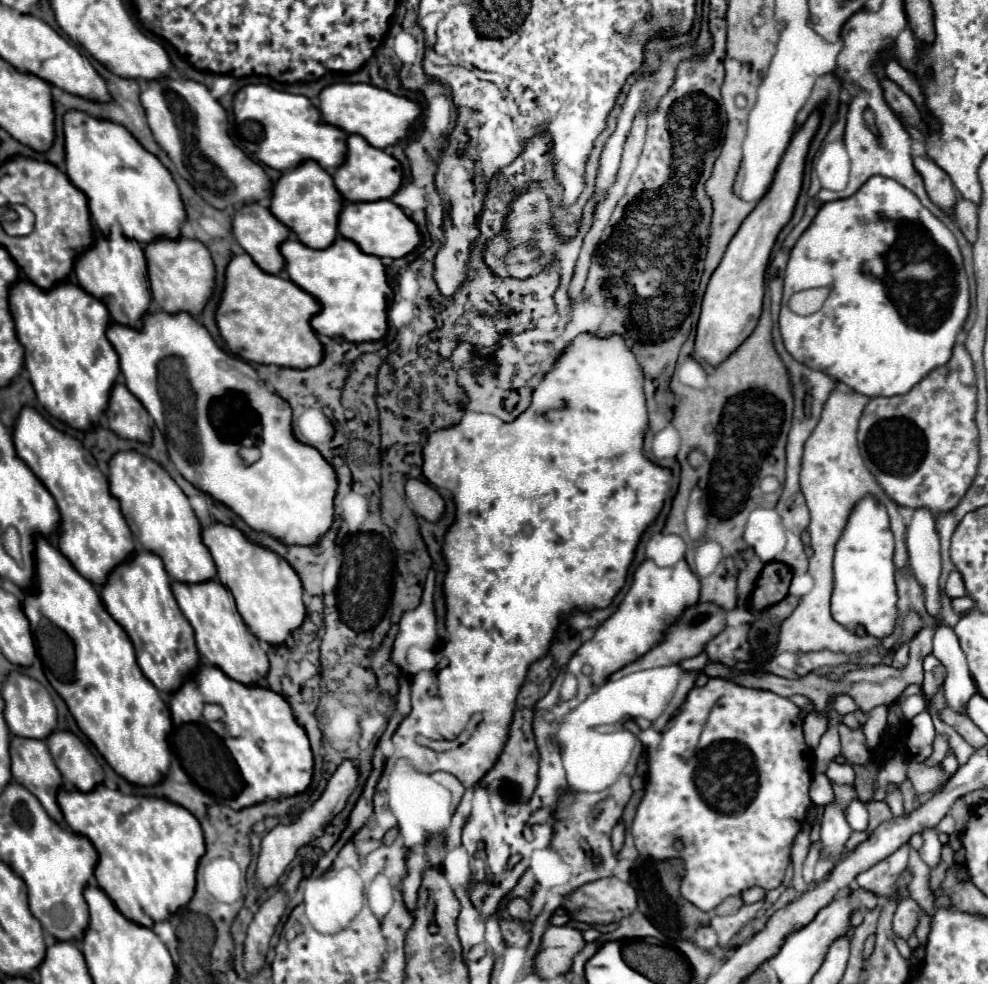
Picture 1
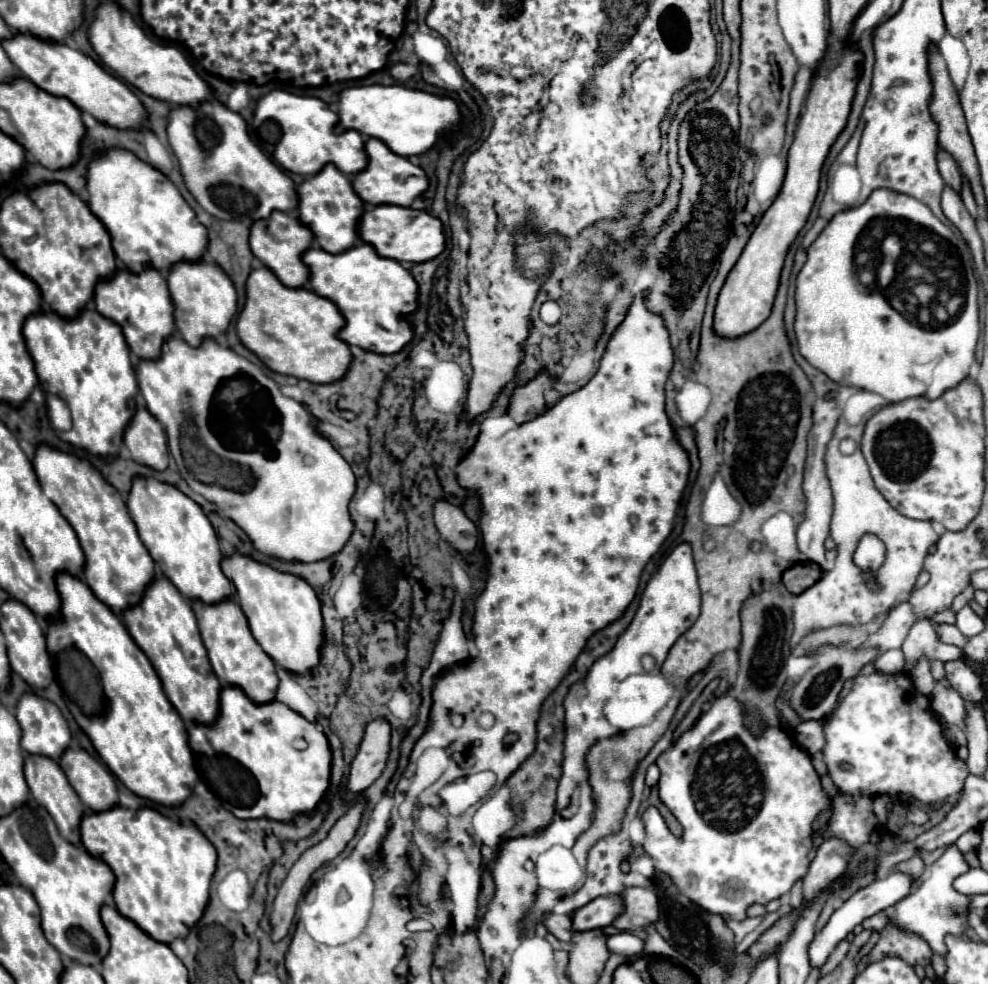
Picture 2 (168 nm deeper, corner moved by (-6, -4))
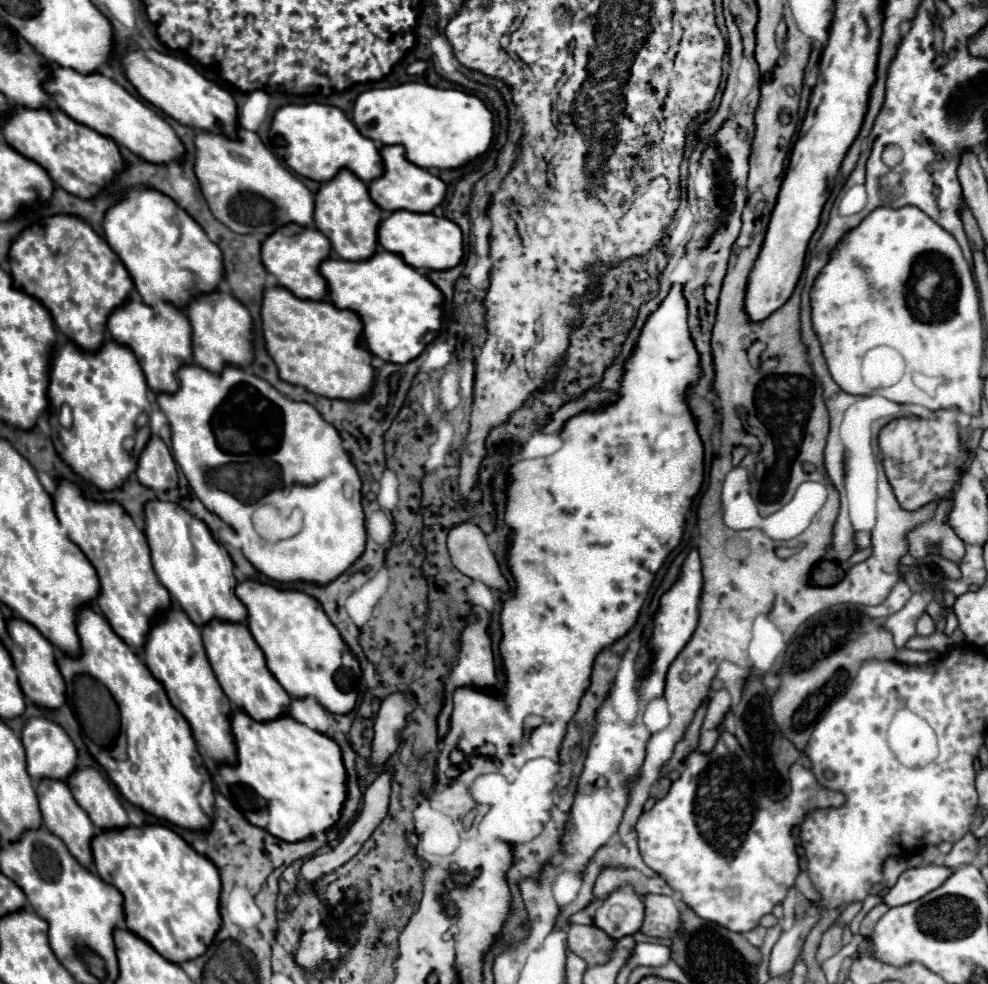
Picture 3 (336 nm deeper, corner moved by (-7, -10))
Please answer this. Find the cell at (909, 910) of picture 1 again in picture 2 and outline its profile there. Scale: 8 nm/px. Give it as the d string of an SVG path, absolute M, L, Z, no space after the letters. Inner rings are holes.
M892 922L886 924L886 928L880 932L880 940L868 954L868 962L878 962L886 956L898 956L910 966L926 966L932 962L932 950L930 946L908 932L902 932L892 926Z

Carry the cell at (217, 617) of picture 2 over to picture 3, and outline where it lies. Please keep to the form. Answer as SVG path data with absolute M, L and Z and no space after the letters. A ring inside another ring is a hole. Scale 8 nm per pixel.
M211 620L203 626L203 644L207 650L209 664L219 680L225 696L233 702L235 708L245 710L253 720L275 720L289 710L291 696L275 680L275 676L265 666L261 648L255 644L245 622L223 622Z

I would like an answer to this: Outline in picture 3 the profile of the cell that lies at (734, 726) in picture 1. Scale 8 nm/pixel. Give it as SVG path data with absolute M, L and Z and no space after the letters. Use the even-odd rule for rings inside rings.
M721 730L721 736L719 736L719 740L717 740L717 744L715 744L715 748L713 748L711 752L699 752L699 750L691 752L691 754L687 756L687 760L685 760L685 766L687 766L685 772L681 774L679 780L675 780L675 782L671 784L667 796L661 798L659 802L655 802L655 806L653 806L651 810L643 812L643 818L637 820L637 826L635 826L635 828L637 828L637 836L639 836L639 850L641 850L641 856L643 856L645 864L647 864L649 868L653 868L673 890L677 890L677 892L681 892L681 894L685 896L685 898L681 898L681 900L685 900L685 904L687 904L699 918L717 922L719 926L725 926L727 930L733 930L733 932L749 932L751 928L755 928L755 926L759 924L761 916L771 914L773 906L785 900L789 888L795 884L795 878L797 878L797 874L799 874L799 856L797 856L797 850L795 850L795 840L793 840L793 836L791 836L793 826L803 824L803 820L807 818L807 814L809 814L811 810L817 810L817 808L839 808L839 806L843 806L843 794L823 788L823 786L817 782L815 774L813 774L809 768L799 766L799 764L793 764L793 766L789 768L791 794L789 794L787 798L783 798L783 800L771 800L771 798L765 796L765 794L755 794L753 782L751 782L751 780L753 780L755 766L753 766L751 758L745 754L745 750L739 746L739 742L735 740L735 736L733 736L731 732L725 732L725 730Z

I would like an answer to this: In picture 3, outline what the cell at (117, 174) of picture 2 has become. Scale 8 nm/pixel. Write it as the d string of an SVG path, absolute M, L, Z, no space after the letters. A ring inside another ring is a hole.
M129 186L125 194L105 212L103 230L105 240L125 264L133 278L135 290L145 304L171 302L175 306L183 306L187 304L187 296L195 296L195 292L211 292L211 288L217 288L223 276L223 256L219 246L207 238L205 230L173 198L155 188Z

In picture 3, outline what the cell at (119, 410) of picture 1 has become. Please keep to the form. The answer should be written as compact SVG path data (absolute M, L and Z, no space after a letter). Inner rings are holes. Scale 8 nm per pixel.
M151 436L137 460L135 470L139 482L153 490L169 490L177 486L175 460L159 436Z

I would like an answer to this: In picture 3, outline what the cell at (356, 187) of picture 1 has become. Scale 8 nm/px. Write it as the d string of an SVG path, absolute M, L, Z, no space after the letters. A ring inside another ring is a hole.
M383 146L381 150L383 158L383 174L369 182L369 196L371 200L387 212L395 210L409 210L409 212L431 212L435 206L439 206L445 198L445 184L431 172L411 164L405 158L403 146Z

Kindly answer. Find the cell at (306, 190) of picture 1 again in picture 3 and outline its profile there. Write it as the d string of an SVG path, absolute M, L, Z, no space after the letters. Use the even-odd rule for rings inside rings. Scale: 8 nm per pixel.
M339 170L337 176L325 182L315 194L315 228L331 240L333 252L343 260L365 260L377 250L377 226L381 222L381 208L369 198L367 184L353 172Z

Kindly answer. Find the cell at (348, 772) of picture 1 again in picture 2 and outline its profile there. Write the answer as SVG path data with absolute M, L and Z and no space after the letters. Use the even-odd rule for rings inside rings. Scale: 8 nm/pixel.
M384 718L372 720L366 726L364 740L360 750L352 762L350 778L348 778L348 792L364 792L384 770L388 752L390 752L390 722Z

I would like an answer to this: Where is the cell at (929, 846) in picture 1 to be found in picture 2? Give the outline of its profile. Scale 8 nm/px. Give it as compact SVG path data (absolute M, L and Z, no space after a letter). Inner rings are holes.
M950 846L942 858L938 858L922 876L922 884L920 888L916 888L912 894L908 894L906 898L902 898L898 904L894 904L894 912L892 912L892 924L900 930L906 930L910 934L920 936L922 940L926 940L932 948L934 954L938 956L946 956L946 944L944 938L948 934L958 936L958 938L968 938L966 928L966 914L968 914L968 906L970 906L970 896L960 894L954 890L954 880L968 872L970 866L964 860L964 856L960 854L960 850L956 846Z

